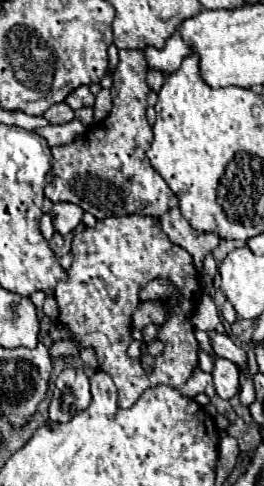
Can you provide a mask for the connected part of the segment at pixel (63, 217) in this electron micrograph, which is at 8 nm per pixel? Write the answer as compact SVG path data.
M56 203L50 215L52 215L54 229L60 235L68 235L82 223L84 211L78 205L74 205L74 203Z

